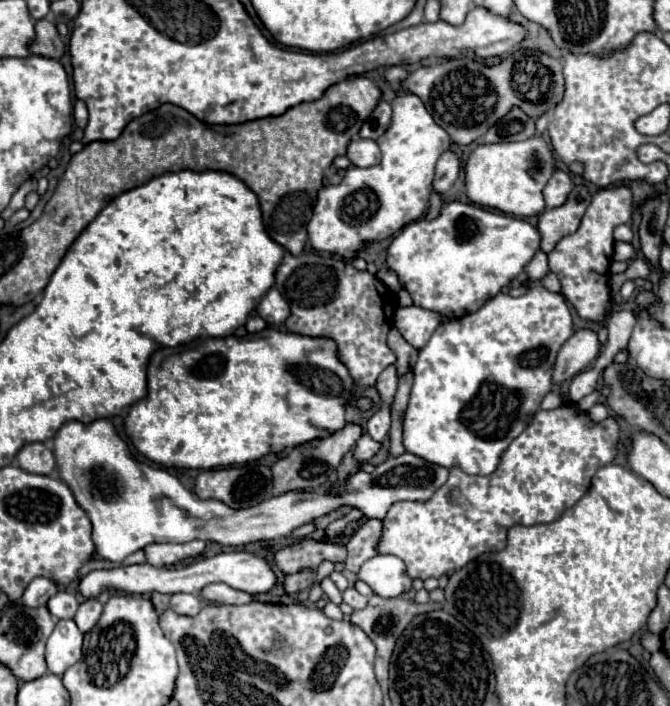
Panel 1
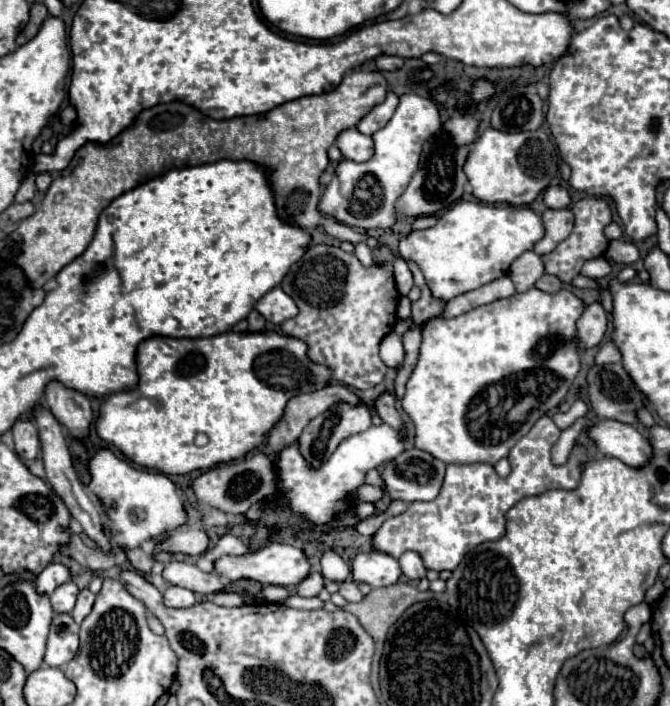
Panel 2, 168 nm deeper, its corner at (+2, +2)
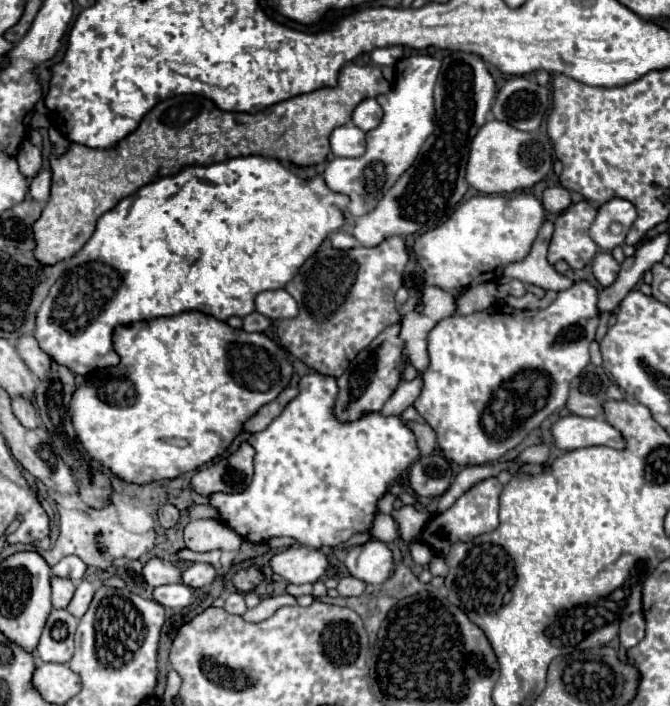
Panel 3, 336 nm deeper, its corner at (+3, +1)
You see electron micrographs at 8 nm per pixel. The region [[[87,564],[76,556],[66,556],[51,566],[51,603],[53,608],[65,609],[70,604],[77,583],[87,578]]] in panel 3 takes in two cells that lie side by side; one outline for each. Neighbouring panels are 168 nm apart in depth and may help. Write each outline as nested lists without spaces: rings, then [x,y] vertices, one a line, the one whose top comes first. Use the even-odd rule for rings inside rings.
[[[66,556],[62,558],[56,565],[51,566],[51,577],[67,578],[72,582],[77,582],[87,578],[87,574],[84,572],[88,571],[87,564],[81,561],[81,558],[76,556]]]
[[[51,577],[51,603],[53,608],[65,609],[70,604],[77,582],[67,578]]]

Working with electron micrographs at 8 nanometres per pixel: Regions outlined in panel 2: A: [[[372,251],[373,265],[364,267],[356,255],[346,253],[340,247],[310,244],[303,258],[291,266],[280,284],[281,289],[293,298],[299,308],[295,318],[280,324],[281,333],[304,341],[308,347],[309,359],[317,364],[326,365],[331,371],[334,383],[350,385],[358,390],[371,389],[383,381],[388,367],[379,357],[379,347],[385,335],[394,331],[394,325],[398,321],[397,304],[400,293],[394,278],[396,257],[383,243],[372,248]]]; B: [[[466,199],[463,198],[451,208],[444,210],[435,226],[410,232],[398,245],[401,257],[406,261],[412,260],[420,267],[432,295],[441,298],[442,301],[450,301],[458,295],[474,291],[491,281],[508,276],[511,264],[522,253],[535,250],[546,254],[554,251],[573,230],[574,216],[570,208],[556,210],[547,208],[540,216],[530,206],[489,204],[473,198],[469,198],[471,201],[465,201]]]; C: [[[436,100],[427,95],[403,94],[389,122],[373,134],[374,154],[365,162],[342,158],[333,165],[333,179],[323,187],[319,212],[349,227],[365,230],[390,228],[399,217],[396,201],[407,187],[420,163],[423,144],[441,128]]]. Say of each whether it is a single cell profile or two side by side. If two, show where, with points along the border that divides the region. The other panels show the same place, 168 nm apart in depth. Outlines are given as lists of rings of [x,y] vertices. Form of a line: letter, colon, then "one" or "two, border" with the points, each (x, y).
A: one
B: two, border (542, 216), (541, 221), (544, 235), (534, 245), (534, 249)
C: one

